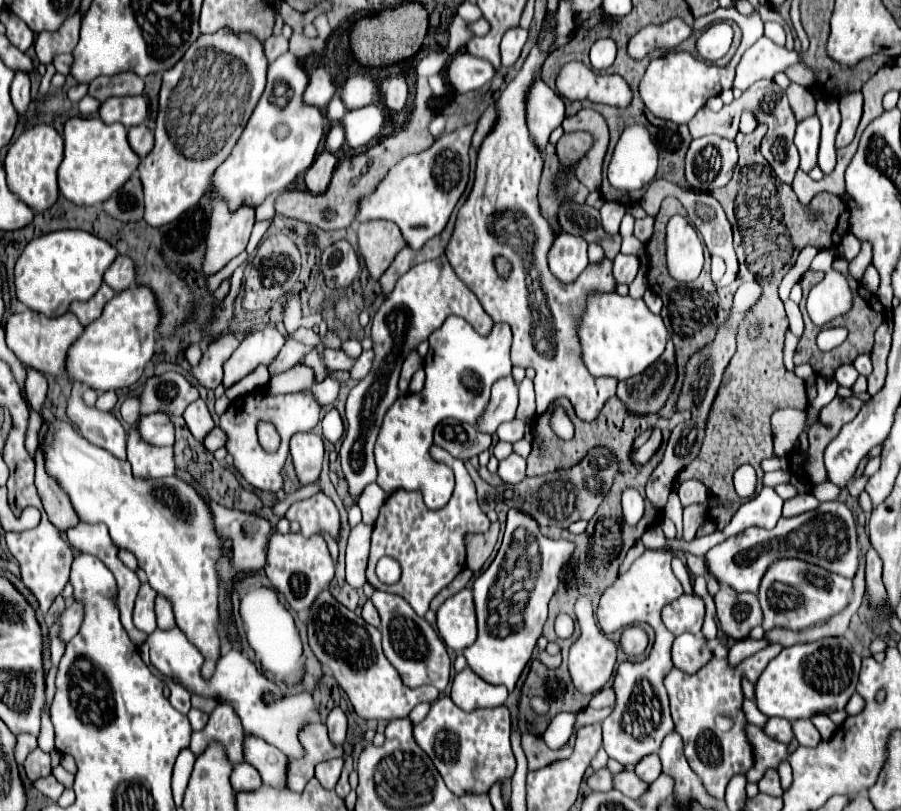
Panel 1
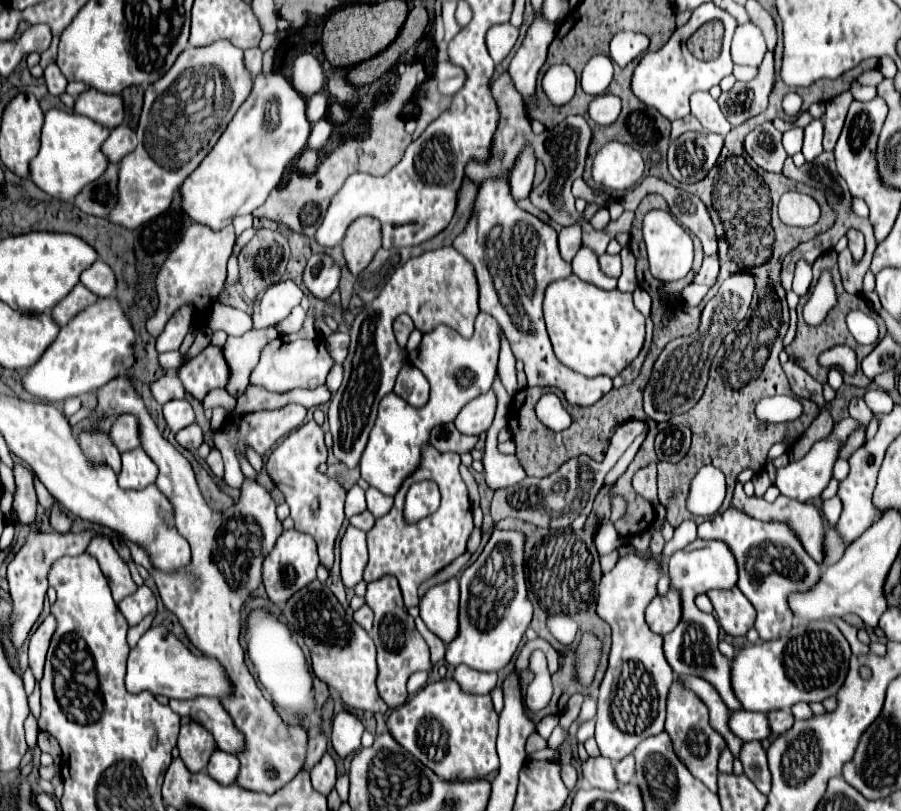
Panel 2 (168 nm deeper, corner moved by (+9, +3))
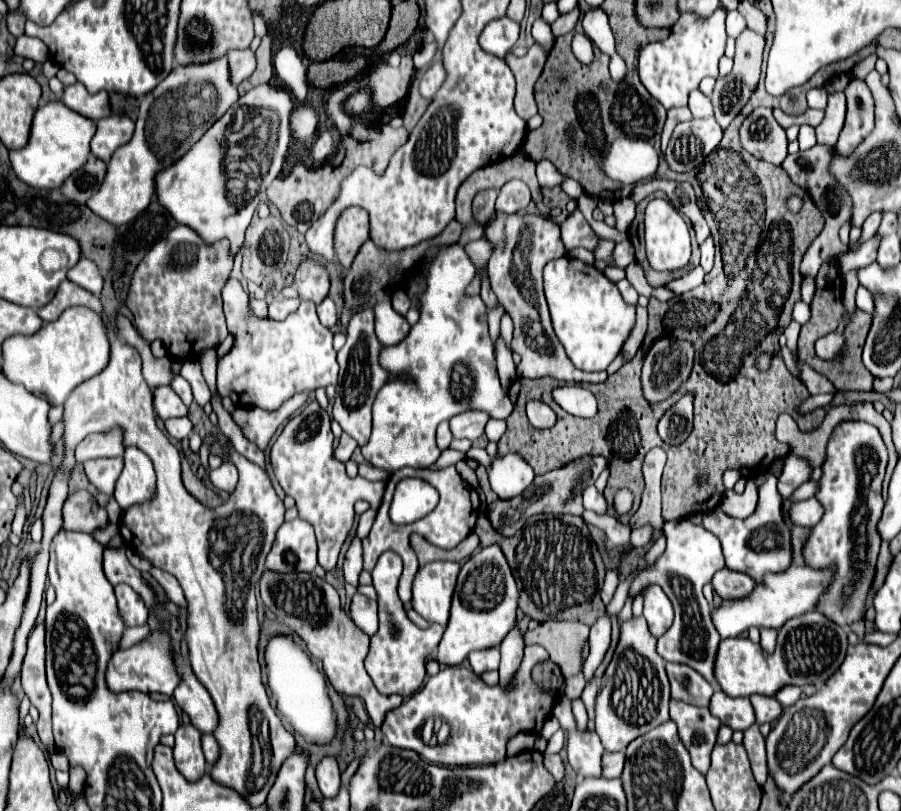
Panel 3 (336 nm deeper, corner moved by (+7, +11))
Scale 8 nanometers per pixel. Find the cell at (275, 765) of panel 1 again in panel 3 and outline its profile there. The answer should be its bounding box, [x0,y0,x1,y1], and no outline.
[173,652,219,734]

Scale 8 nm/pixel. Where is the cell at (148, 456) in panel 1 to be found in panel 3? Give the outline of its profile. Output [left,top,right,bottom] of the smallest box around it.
[115,448,155,510]

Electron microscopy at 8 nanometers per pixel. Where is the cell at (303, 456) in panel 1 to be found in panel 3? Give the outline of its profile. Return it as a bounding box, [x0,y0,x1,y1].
[271,400,385,572]

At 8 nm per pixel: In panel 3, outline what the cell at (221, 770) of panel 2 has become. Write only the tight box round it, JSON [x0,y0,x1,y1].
[203,734,219,764]

